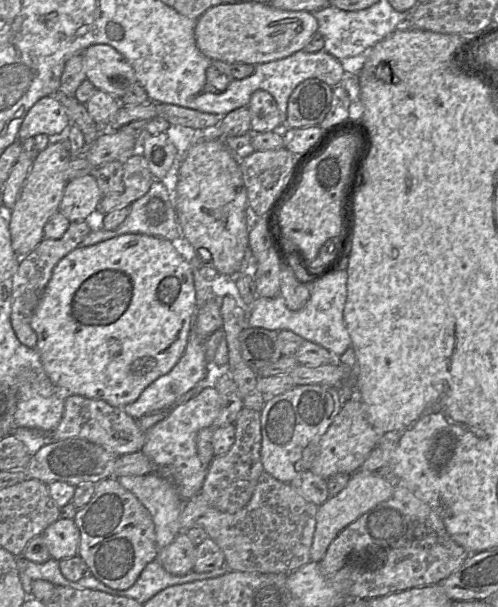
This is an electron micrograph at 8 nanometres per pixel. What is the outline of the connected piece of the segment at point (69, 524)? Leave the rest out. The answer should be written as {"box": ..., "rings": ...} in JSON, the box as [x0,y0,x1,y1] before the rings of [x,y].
{"box":[42,518,80,559],"rings":[[[59,518],[42,533],[51,559],[63,559],[78,556],[80,540],[79,530],[73,519]]]}

